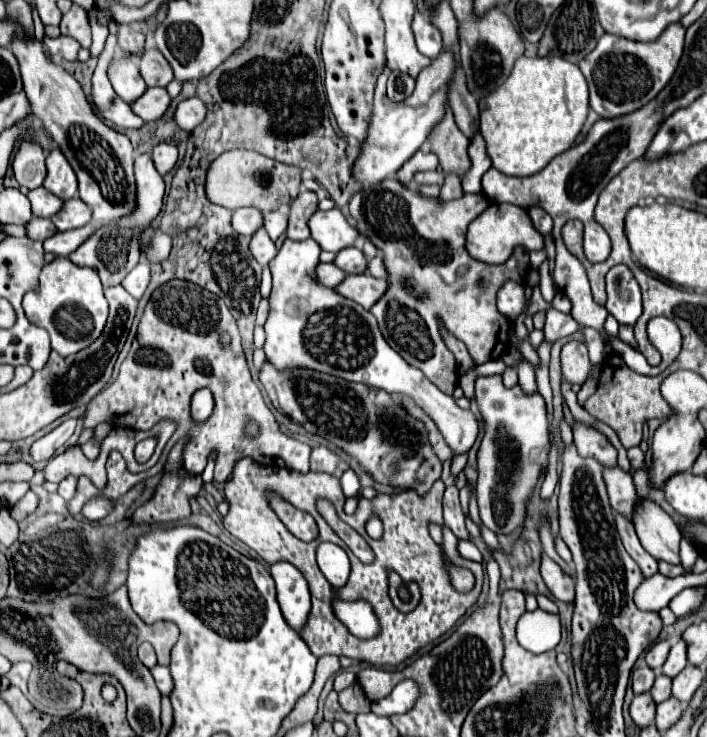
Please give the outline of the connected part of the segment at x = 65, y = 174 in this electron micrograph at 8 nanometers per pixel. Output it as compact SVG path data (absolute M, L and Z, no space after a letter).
M53 148L46 159L47 178L43 186L63 200L71 200L77 194L77 178L67 158L59 148Z

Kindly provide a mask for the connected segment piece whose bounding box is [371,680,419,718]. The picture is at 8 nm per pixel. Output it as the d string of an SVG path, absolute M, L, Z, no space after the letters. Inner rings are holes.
M403 680L393 688L393 692L387 698L375 702L371 706L371 710L377 712L379 716L389 718L389 716L403 714L403 712L411 710L415 706L417 698L419 698L419 684L415 680Z

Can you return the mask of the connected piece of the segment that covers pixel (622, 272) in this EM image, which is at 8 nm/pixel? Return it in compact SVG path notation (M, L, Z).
M623 264L613 266L606 274L605 283L605 308L609 314L613 314L619 324L635 324L641 316L641 290L631 270Z

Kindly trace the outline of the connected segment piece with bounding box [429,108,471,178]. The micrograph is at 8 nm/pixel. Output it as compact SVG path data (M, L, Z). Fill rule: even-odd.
M447 108L445 118L433 128L429 140L433 142L433 152L439 156L443 174L457 174L459 178L463 178L463 174L471 168L467 154L469 138L455 126L451 108Z

